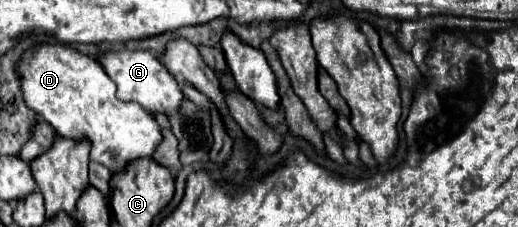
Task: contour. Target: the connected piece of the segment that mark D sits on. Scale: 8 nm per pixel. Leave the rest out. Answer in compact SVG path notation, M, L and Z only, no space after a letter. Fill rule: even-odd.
M42 44L36 46L34 50L26 52L18 72L22 76L22 90L24 90L24 100L26 104L42 116L46 122L50 122L56 132L64 138L72 140L88 140L92 144L90 158L92 162L98 162L106 166L112 174L124 172L130 162L140 160L140 158L152 158L156 148L162 144L162 130L158 122L140 110L140 106L132 106L132 102L124 104L116 98L116 84L110 80L110 76L104 72L98 60L92 56L86 56L70 46L60 46L60 44Z

